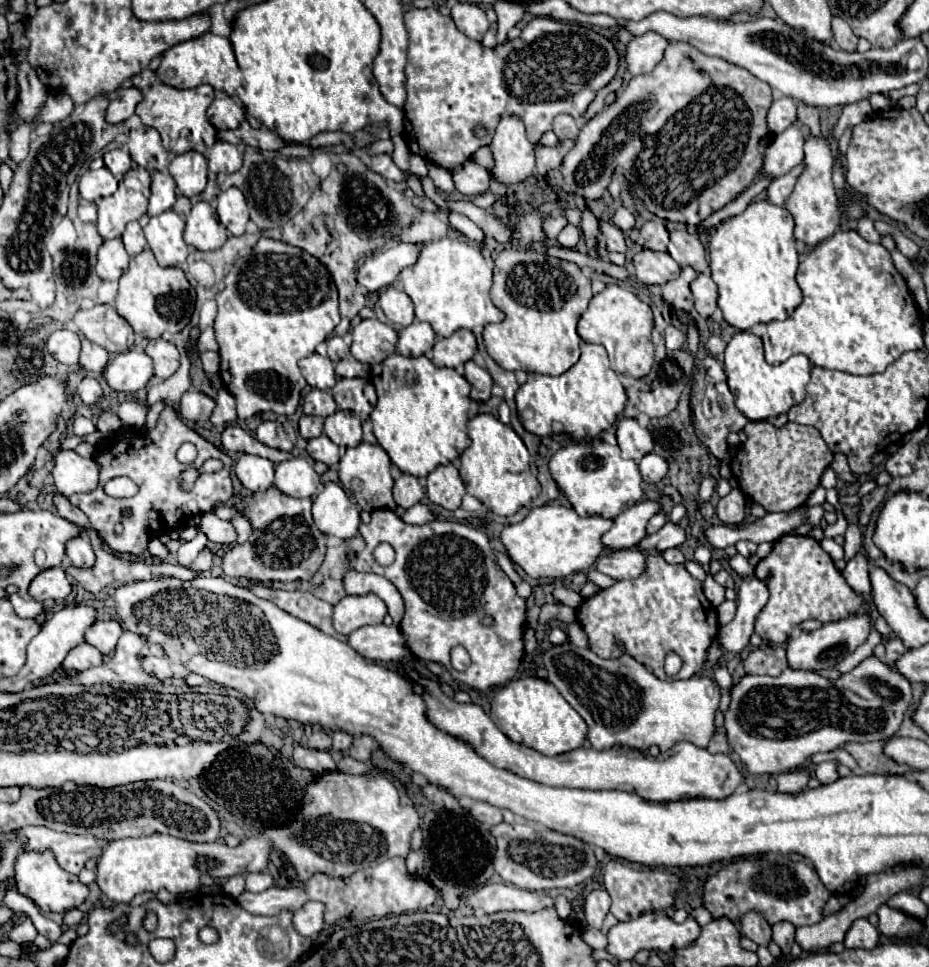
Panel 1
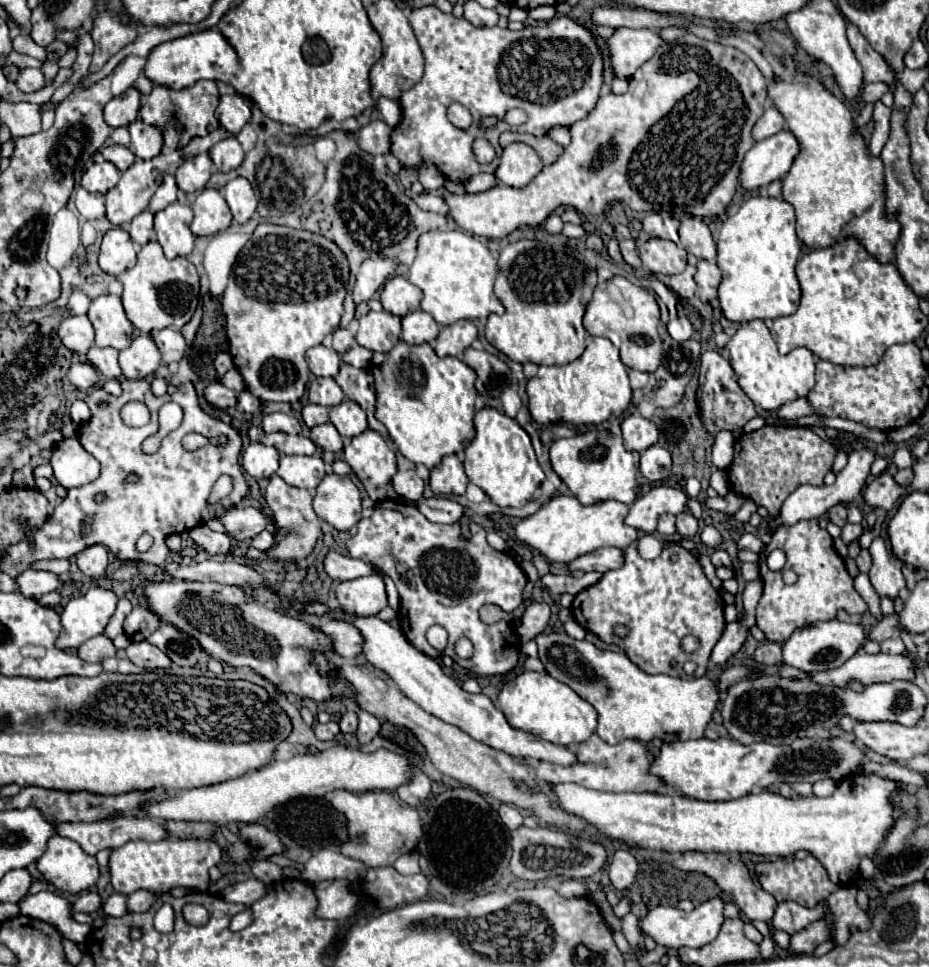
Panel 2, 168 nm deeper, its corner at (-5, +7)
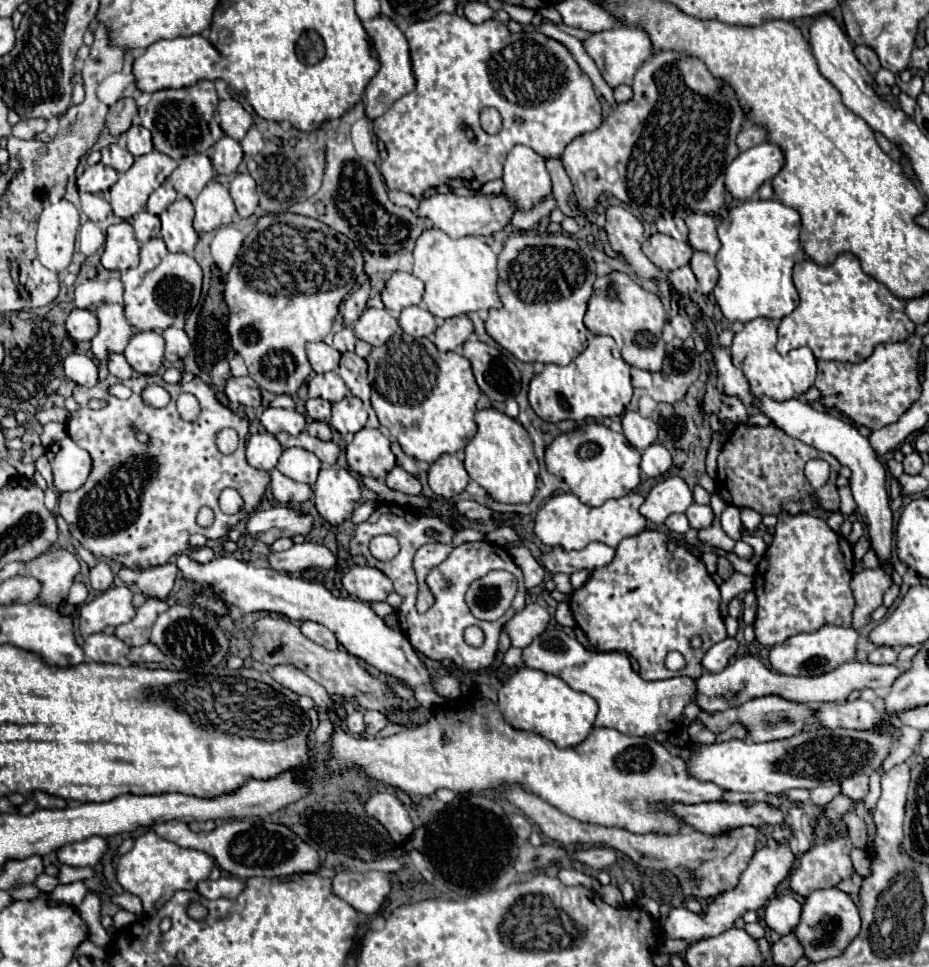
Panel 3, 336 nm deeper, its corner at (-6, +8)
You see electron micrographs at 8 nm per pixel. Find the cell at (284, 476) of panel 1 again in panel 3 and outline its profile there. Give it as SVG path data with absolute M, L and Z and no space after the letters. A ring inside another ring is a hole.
M287 448L279 458L277 470L295 482L313 486L321 470L321 460L303 448Z

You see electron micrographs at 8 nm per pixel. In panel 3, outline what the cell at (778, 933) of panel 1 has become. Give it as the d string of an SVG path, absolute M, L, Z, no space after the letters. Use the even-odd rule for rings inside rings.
M781 894L769 900L765 908L765 922L771 930L779 934L789 934L797 928L801 920L801 902L793 894Z

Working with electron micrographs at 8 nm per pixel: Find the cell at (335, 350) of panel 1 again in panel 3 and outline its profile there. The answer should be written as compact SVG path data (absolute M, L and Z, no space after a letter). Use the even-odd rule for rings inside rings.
M343 328L341 332L337 332L337 334L335 334L333 348L337 348L341 354L343 354L343 352L351 352L351 350L355 348L355 342L357 342L357 338L355 338L353 330Z

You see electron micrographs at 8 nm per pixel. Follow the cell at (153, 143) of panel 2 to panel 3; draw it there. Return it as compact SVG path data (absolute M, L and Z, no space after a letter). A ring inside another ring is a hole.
M133 124L129 130L127 130L127 150L137 158L137 156L143 156L143 154L149 154L153 152L153 138L151 138L151 132L147 128L143 128L141 124Z

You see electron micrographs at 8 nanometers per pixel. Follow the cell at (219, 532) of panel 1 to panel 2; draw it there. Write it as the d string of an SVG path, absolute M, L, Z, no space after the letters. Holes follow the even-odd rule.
M232 507L220 519L228 535L238 541L252 539L254 535L264 531L268 525L266 515L256 507Z

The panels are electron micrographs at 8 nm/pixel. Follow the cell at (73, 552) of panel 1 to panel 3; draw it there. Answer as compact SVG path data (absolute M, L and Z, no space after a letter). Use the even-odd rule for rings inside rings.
M97 562L91 570L89 570L89 578L91 578L91 586L95 590L107 590L113 584L113 572L105 562Z

